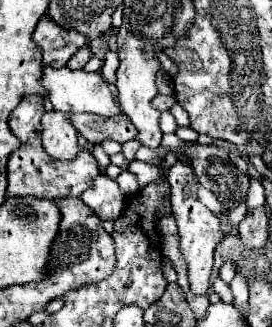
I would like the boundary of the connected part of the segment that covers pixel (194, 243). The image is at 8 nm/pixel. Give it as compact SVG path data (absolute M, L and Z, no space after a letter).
M176 162L168 168L168 184L170 184L170 202L172 212L178 224L180 250L188 264L188 282L192 294L206 294L210 286L210 270L214 262L214 250L222 240L222 220L212 214L196 196L196 176L194 170L182 162Z

